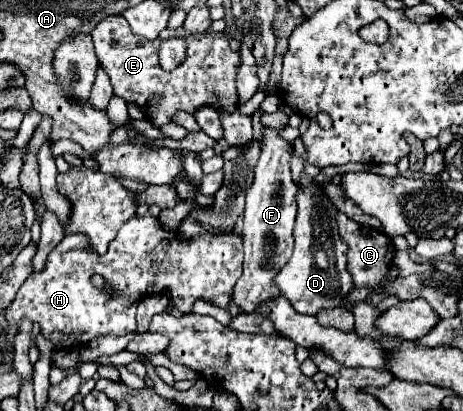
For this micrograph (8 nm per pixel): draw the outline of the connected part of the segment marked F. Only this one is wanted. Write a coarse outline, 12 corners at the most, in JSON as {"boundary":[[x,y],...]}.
{"boundary":[[261,141],[245,207],[243,311],[277,297],[293,255],[297,185],[291,143]]}

